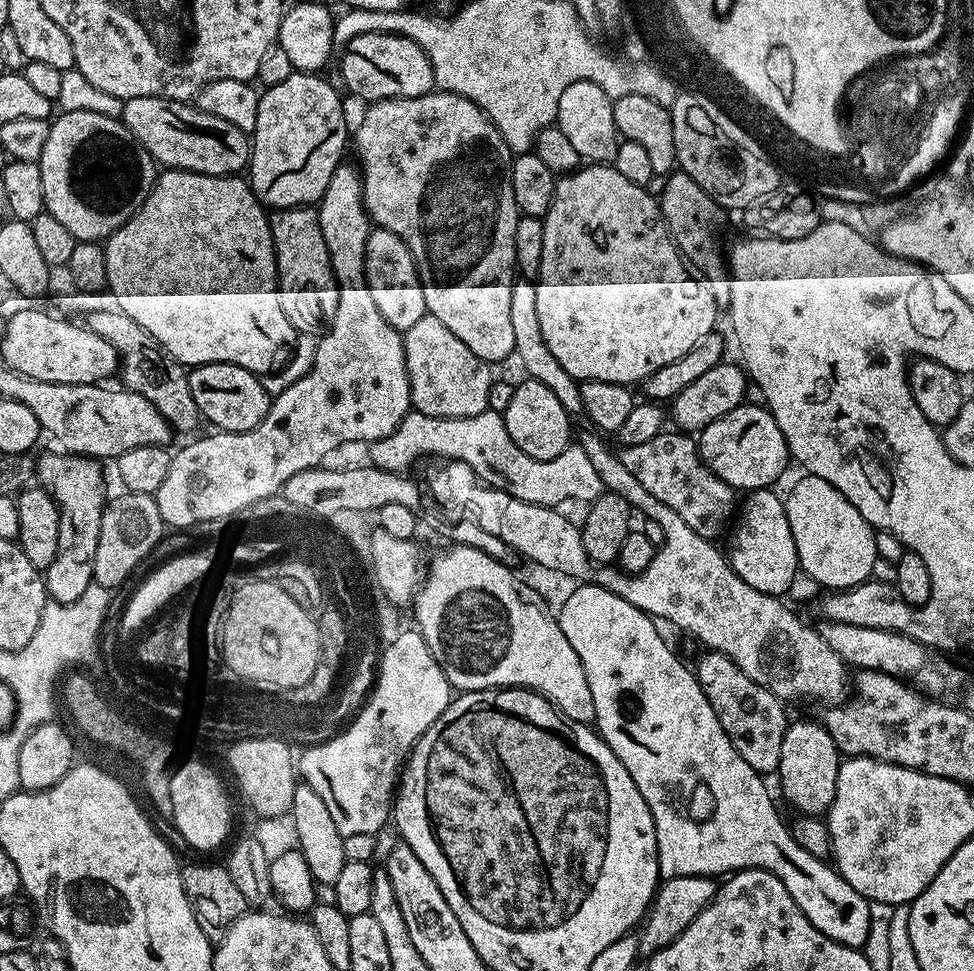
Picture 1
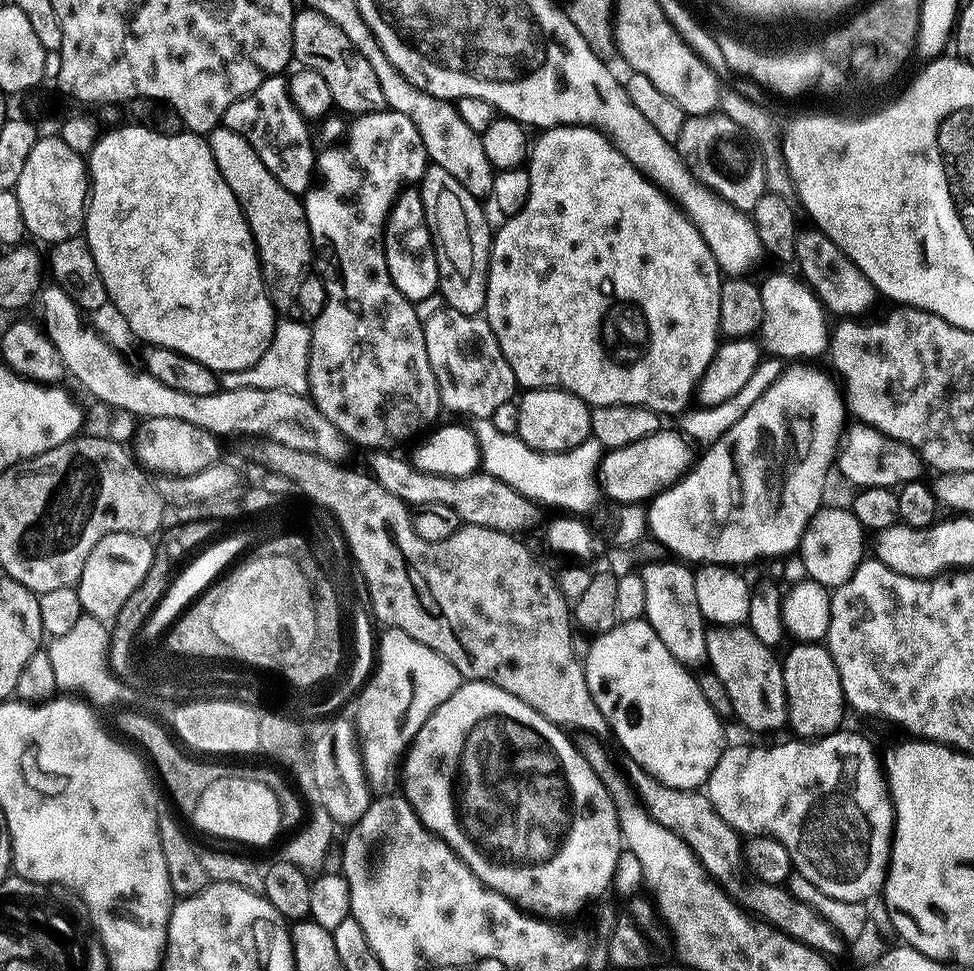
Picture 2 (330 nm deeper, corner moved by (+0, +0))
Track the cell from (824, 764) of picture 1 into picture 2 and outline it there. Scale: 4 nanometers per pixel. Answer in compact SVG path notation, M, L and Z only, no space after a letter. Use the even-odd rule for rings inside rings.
M793 643L793 648L785 656L782 656L782 667L784 669L784 689L788 699L788 723L792 728L791 735L801 740L819 740L822 736L829 736L837 731L844 720L846 713L846 701L842 682L838 678L838 666L834 666L834 658L828 653L823 643Z

